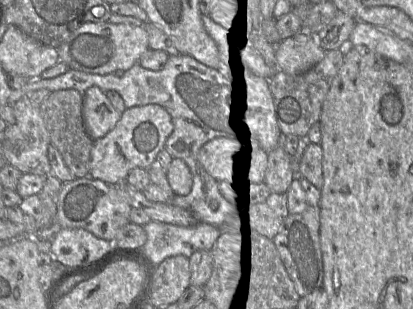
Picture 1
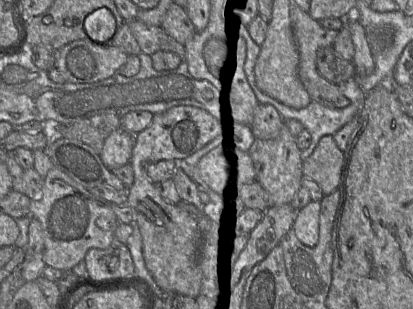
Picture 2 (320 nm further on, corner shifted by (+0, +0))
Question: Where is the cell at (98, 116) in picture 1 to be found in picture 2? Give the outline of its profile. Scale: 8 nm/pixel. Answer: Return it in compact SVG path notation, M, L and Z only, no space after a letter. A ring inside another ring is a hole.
M120 127L105 139L100 158L108 169L129 164L135 142L134 136Z

